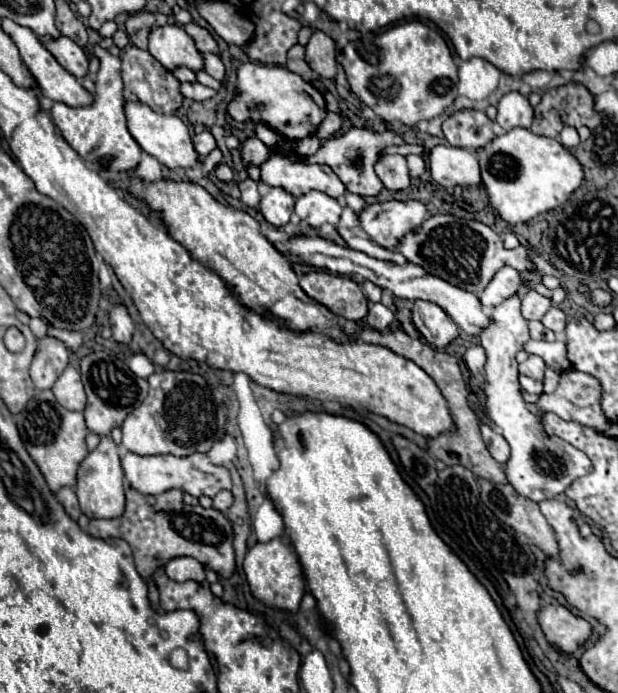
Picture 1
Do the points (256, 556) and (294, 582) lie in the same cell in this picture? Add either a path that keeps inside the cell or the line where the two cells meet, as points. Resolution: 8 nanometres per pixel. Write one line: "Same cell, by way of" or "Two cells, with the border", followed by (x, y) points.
Same cell, by way of (276, 564), (292, 580)

